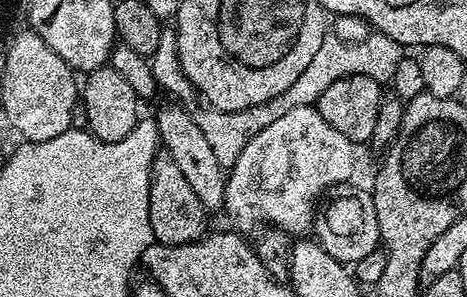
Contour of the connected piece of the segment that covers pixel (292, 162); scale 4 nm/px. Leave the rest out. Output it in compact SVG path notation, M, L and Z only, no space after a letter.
M314 106L290 107L273 125L265 125L261 133L253 136L241 149L241 153L235 159L233 166L226 172L227 184L225 185L225 201L222 210L227 211L231 218L230 226L236 232L248 233L258 223L270 225L287 232L291 237L303 237L312 230L317 219L311 210L315 207L315 194L318 191L334 189L346 184L351 179L350 175L355 171L356 144L352 143L345 133L337 133L325 117Z

